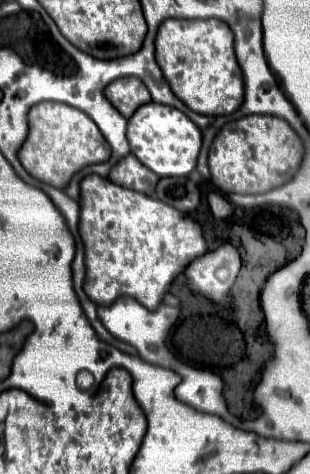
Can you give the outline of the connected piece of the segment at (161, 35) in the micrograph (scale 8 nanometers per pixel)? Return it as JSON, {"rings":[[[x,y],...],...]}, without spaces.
{"rings":[[[215,18],[165,20],[155,40],[157,62],[173,88],[173,94],[191,110],[207,116],[233,114],[243,104],[243,74],[233,48],[231,28]]]}

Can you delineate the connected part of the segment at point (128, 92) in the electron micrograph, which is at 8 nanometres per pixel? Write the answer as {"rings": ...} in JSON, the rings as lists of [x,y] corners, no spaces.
{"rings":[[[119,78],[107,86],[105,94],[125,118],[131,118],[137,106],[151,102],[151,94],[139,78]]]}

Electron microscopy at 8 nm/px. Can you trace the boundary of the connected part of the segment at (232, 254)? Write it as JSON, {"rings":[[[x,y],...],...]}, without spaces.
{"rings":[[[225,244],[217,250],[211,250],[195,258],[187,268],[185,276],[193,292],[203,294],[205,298],[219,304],[223,310],[231,308],[229,290],[237,280],[241,268],[239,252],[233,244]]]}

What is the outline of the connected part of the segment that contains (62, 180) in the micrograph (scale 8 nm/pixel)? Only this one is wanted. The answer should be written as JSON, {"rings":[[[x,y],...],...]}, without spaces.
{"rings":[[[41,102],[29,110],[29,136],[19,150],[19,160],[37,180],[57,188],[67,188],[73,174],[81,168],[109,158],[111,152],[107,140],[85,112],[61,102]]]}

